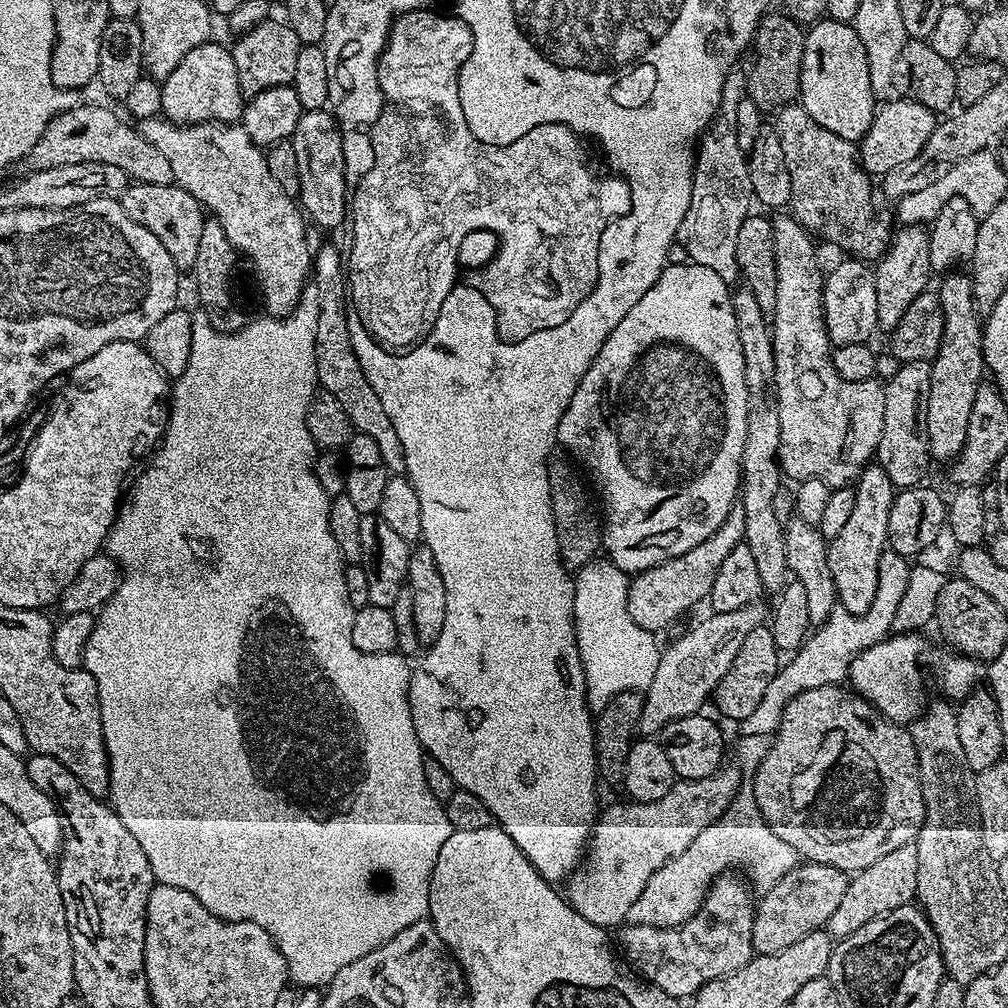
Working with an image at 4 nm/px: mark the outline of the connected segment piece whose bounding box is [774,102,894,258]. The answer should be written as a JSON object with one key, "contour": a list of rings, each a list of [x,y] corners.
{"contour":[[[793,102],[779,109],[774,116],[774,127],[778,140],[782,144],[785,155],[786,170],[790,174],[790,212],[796,217],[801,226],[817,237],[825,236],[833,240],[840,248],[845,248],[845,253],[856,258],[879,258],[888,251],[888,245],[894,235],[893,229],[888,229],[884,220],[875,220],[872,217],[872,184],[873,177],[869,176],[860,167],[857,156],[858,148],[853,141],[838,138],[838,134],[830,134],[799,103]]]}

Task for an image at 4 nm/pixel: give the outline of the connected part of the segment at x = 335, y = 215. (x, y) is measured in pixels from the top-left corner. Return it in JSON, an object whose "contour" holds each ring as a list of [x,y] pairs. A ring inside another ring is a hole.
{"contour":[[[328,110],[318,112],[301,111],[298,126],[290,139],[294,146],[294,155],[298,158],[298,178],[300,179],[298,200],[306,213],[307,219],[311,223],[313,220],[320,228],[338,227],[344,218],[346,220],[346,185],[344,183],[344,143],[335,116]]]}

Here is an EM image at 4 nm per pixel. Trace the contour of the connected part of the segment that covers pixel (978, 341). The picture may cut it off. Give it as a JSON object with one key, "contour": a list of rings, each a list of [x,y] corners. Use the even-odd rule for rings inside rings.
{"contour":[[[960,270],[945,275],[938,287],[938,295],[944,307],[944,337],[936,359],[931,361],[930,394],[926,406],[926,434],[928,435],[928,450],[933,461],[956,459],[966,442],[966,426],[970,426],[970,410],[974,406],[974,394],[978,394],[978,386],[985,379],[986,365],[984,362],[984,330],[982,316],[972,297],[971,275],[960,273]]]}

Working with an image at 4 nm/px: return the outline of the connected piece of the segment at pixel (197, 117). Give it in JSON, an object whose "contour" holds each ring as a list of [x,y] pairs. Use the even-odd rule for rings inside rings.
{"contour":[[[209,42],[202,46],[194,46],[178,66],[174,66],[172,73],[161,83],[162,90],[162,116],[174,124],[206,124],[219,122],[231,124],[239,121],[244,115],[246,97],[244,91],[238,86],[238,66],[234,66],[234,58],[227,47]]]}

